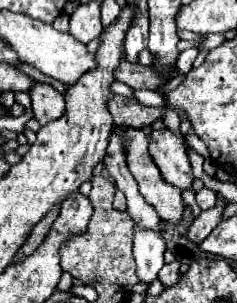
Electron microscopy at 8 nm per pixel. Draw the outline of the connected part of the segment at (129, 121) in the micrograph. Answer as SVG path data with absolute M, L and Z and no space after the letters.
M114 95L108 101L108 111L112 113L114 125L122 125L122 127L134 127L134 129L142 129L152 125L156 119L162 119L162 113L156 107L144 107L140 105L136 99L128 99L128 97L118 97Z

